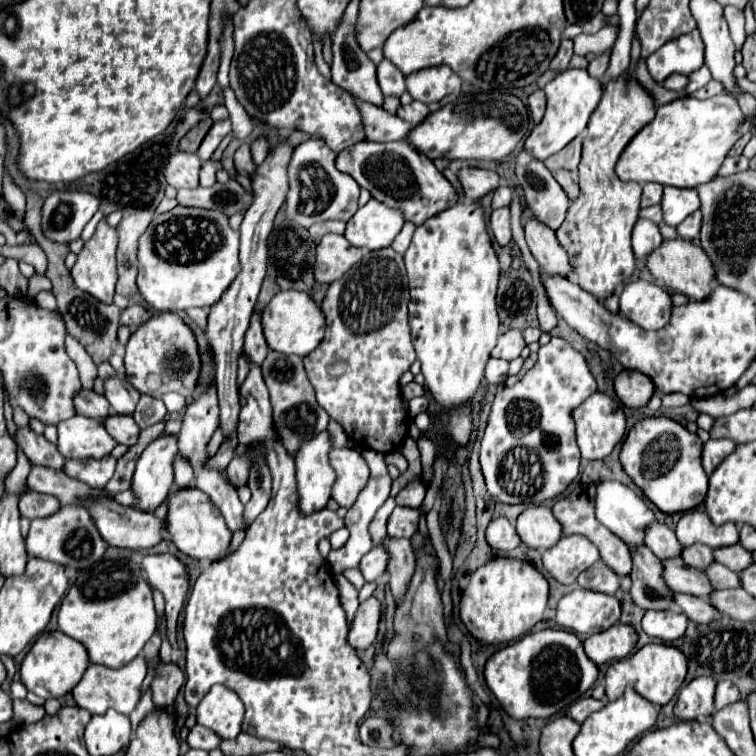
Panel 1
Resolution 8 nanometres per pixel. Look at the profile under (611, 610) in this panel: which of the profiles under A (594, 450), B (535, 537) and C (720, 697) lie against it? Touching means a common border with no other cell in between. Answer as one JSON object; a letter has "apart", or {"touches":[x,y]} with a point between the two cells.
{"A":"apart","B":"apart","C":"apart"}

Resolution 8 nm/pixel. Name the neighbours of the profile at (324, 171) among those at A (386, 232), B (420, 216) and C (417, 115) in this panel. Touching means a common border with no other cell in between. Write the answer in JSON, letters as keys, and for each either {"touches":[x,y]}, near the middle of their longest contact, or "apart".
{"A":{"touches":[353,214]},"B":{"touches":[346,172]},"C":"apart"}

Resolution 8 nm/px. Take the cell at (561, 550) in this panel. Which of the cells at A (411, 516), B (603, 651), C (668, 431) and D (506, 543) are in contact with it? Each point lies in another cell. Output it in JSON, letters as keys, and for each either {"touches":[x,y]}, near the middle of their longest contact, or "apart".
{"A":"apart","B":"apart","C":"apart","D":"apart"}

